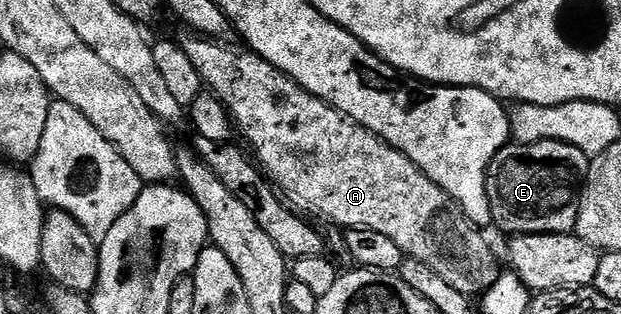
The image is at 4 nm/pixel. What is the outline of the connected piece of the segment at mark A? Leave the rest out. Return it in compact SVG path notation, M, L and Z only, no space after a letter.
M184 33L184 36L179 36L178 42L186 57L190 57L194 69L198 69L201 84L220 98L239 134L241 131L256 150L255 158L267 178L285 196L288 194L301 212L317 211L343 229L374 229L374 233L390 237L390 241L394 241L407 258L430 265L434 273L441 275L463 295L480 297L494 285L502 273L502 267L496 264L496 255L484 236L485 232L476 227L474 221L470 221L470 217L466 217L466 213L462 213L459 205L452 200L450 193L434 185L434 181L430 181L430 177L426 177L426 173L422 173L422 169L418 169L406 153L394 149L370 129L353 123L338 108L323 103L318 96L311 95L289 75L251 50L239 51L236 47L227 47L227 42L195 33Z

